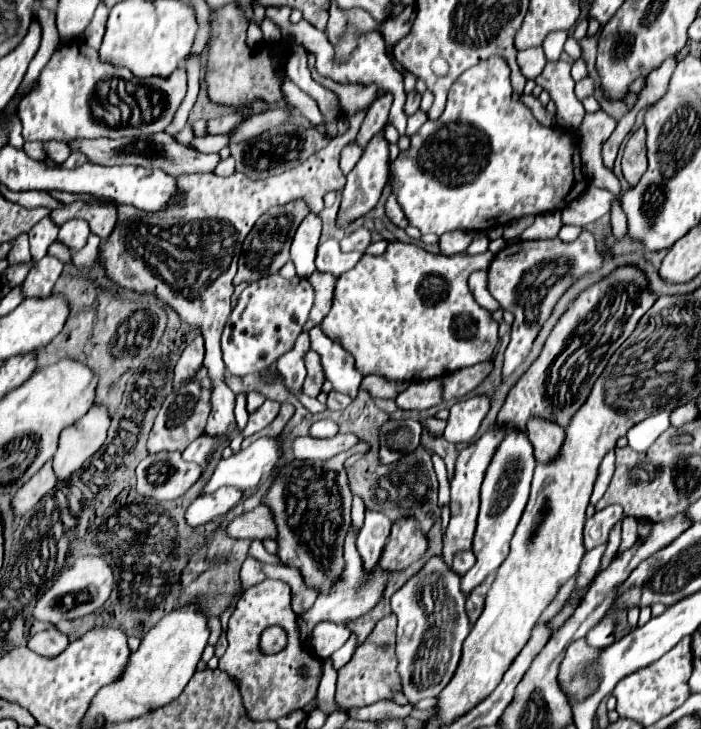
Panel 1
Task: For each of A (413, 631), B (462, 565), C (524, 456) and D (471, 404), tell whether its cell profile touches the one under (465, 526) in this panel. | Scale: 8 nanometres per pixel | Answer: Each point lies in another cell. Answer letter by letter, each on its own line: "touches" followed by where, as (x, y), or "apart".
A: touches (445, 563)
B: touches (457, 553)
C: touches (480, 490)
D: touches (472, 440)

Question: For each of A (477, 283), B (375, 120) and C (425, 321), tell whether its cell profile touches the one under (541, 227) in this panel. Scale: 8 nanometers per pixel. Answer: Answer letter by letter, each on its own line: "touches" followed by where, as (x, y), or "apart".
A: apart
B: apart
C: apart

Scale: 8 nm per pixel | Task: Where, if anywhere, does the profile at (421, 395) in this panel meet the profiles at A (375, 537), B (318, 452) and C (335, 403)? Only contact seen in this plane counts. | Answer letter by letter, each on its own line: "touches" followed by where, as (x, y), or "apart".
A: apart
B: apart
C: apart

